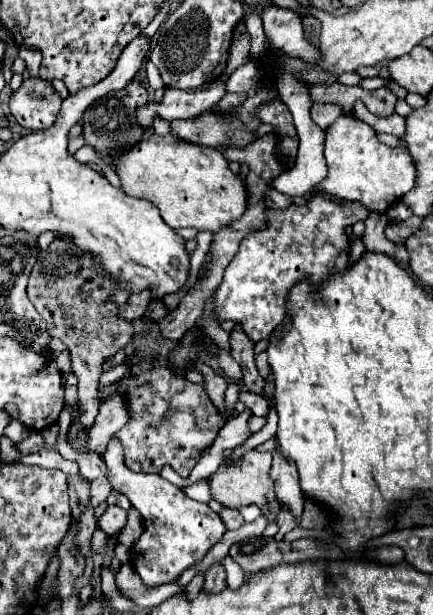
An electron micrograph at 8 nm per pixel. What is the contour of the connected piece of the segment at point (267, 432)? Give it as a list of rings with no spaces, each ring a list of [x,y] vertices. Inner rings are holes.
[[[275,406],[271,408],[267,421],[264,427],[257,433],[253,433],[250,437],[240,446],[237,446],[231,455],[231,461],[237,461],[240,459],[247,451],[253,450],[258,445],[264,443],[265,441],[272,439],[276,436],[278,428],[278,415]]]

